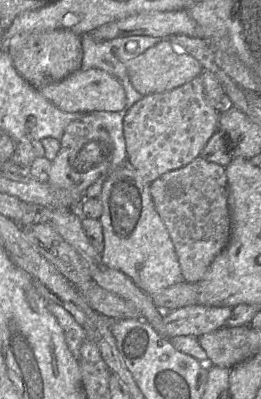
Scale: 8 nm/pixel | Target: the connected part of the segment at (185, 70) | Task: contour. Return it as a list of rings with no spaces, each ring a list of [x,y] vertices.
[[[169,39],[158,41],[136,58],[127,61],[125,66],[132,86],[143,96],[173,90],[203,72],[203,67],[194,57]]]

